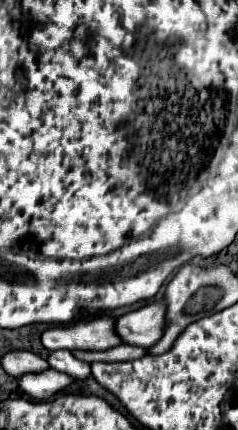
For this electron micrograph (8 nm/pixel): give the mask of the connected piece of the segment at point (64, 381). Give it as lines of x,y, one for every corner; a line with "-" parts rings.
47,369
43,373
29,373
29,375
23,375
19,379
19,387
31,395
33,399
39,399
39,401
47,401
51,399
55,393
67,389
75,379
67,373
59,373
55,369

